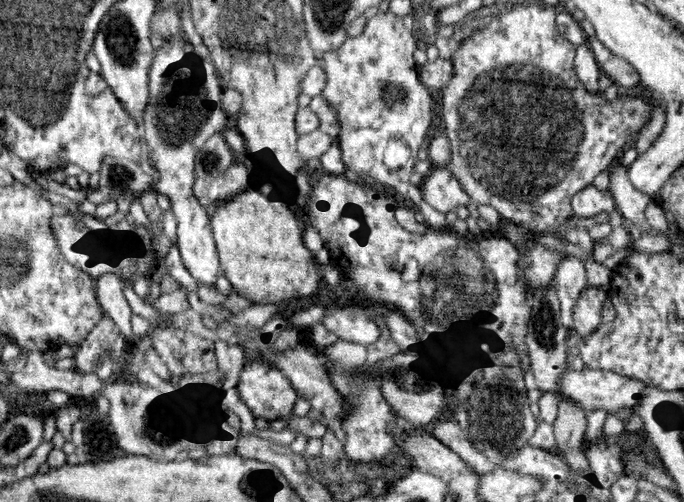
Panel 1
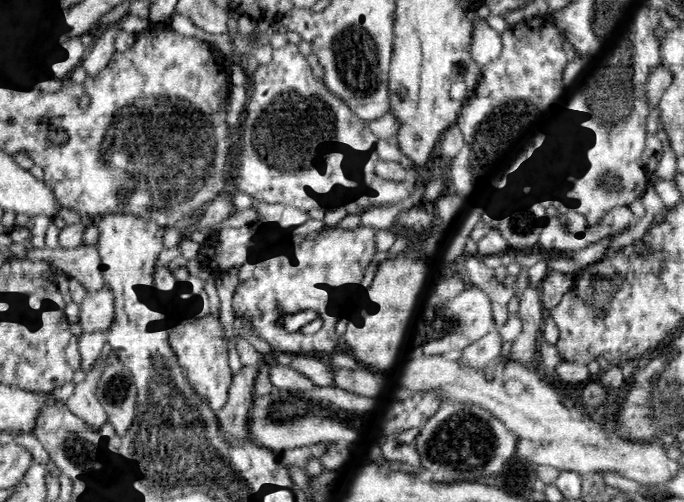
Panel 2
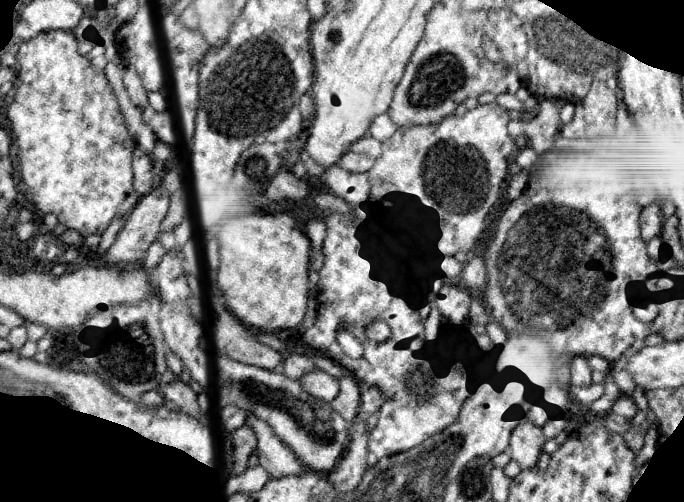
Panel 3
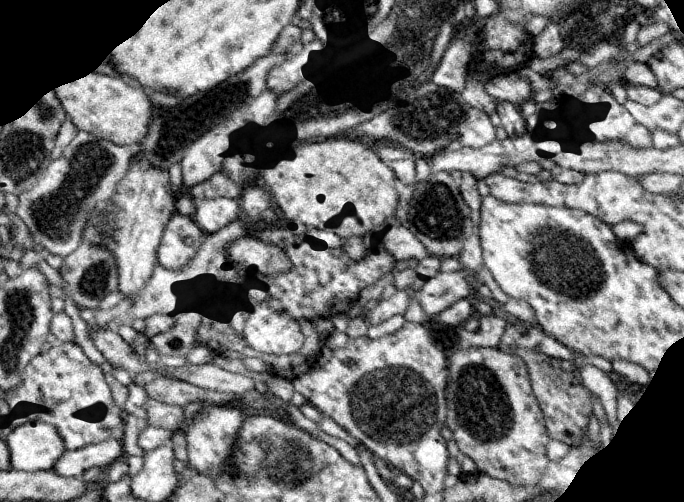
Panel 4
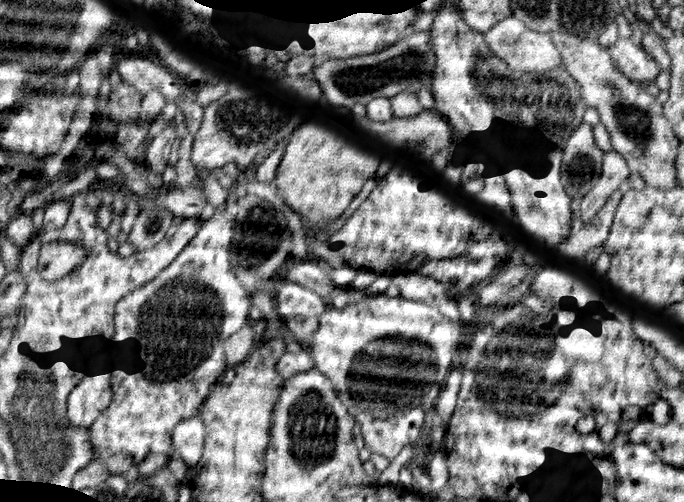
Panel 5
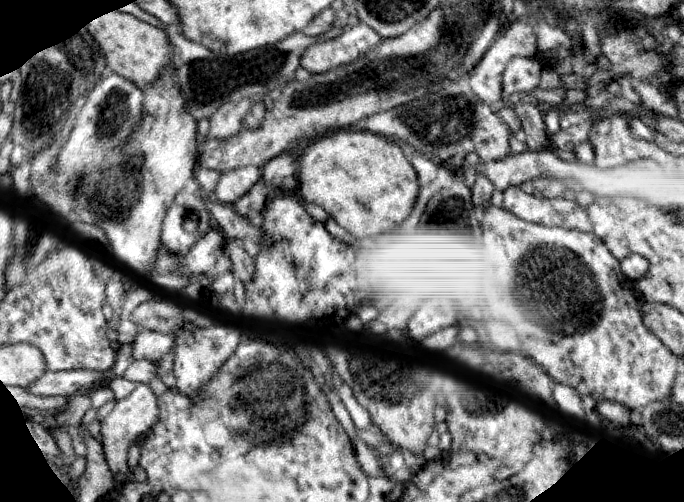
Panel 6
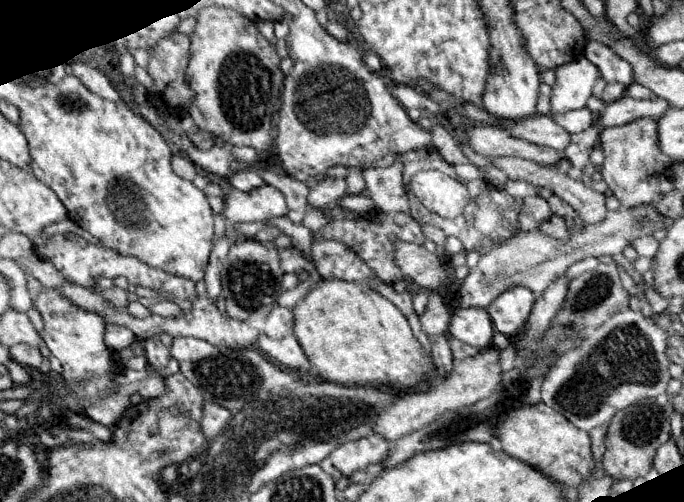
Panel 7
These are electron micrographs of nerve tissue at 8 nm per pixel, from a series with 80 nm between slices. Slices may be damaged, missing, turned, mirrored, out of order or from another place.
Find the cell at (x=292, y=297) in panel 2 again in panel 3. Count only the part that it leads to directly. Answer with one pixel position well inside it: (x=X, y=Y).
(x=362, y=282)

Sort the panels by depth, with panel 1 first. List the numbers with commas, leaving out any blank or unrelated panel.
1, 3, 2, 5, 6, 4, 7

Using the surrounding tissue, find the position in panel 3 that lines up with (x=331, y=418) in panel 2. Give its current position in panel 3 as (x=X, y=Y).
(x=274, y=403)

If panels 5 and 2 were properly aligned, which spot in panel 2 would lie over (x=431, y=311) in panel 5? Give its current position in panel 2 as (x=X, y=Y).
(x=270, y=197)

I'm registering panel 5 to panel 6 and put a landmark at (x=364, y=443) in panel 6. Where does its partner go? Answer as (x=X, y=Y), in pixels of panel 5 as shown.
(x=435, y=440)

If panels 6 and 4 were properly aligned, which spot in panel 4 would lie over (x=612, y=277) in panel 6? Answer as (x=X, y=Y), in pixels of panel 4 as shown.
(x=606, y=243)

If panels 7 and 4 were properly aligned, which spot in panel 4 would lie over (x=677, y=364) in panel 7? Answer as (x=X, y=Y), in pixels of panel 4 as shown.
(x=5, y=217)

